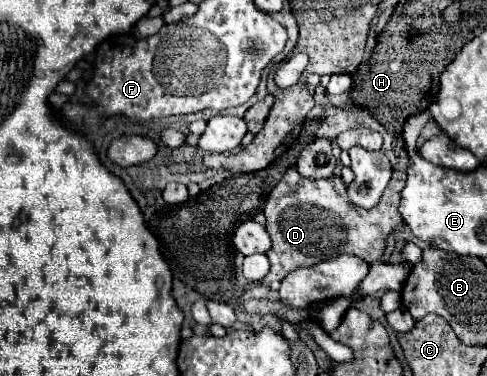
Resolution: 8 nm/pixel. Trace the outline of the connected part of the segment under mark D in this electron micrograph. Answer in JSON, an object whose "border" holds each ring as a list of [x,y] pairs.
{"border":[[[289,167],[283,179],[269,193],[265,203],[267,229],[273,237],[273,247],[267,257],[271,261],[271,271],[261,281],[269,287],[273,281],[285,279],[287,273],[299,267],[311,267],[327,259],[335,259],[343,253],[357,255],[367,263],[381,259],[385,249],[385,239],[397,229],[403,229],[403,219],[397,211],[399,195],[405,187],[407,173],[393,171],[391,181],[373,209],[361,209],[351,203],[347,195],[347,185],[341,177],[331,179],[305,179],[295,167]]]}

